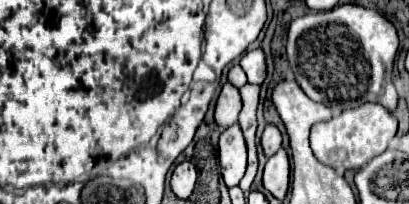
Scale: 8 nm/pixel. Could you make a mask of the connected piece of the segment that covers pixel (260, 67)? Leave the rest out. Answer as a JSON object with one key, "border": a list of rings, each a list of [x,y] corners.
{"border":[[[260,48],[248,50],[240,58],[240,66],[246,72],[250,84],[262,84],[262,80],[266,76],[266,62],[264,62],[264,52]]]}

